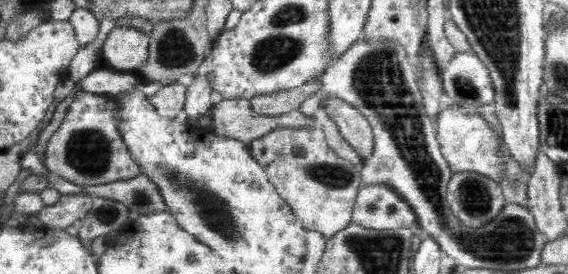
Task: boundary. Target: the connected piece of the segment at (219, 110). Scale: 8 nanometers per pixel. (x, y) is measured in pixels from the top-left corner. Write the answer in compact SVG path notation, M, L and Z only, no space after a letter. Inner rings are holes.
M244 98L216 99L211 111L213 112L212 121L211 126L208 127L211 133L238 139L247 145L248 142L252 142L256 140L256 138L269 134L278 128L304 129L316 126L314 124L314 118L307 118L304 114L300 113L299 108L278 116L258 115L254 112L254 109L252 109L250 101Z

